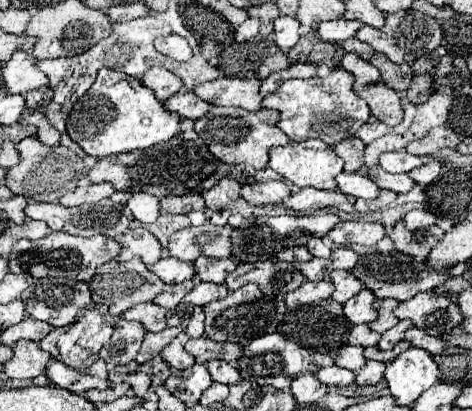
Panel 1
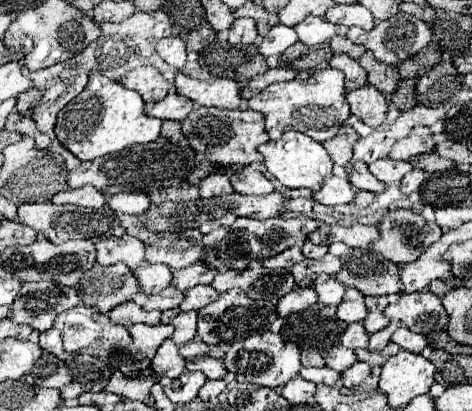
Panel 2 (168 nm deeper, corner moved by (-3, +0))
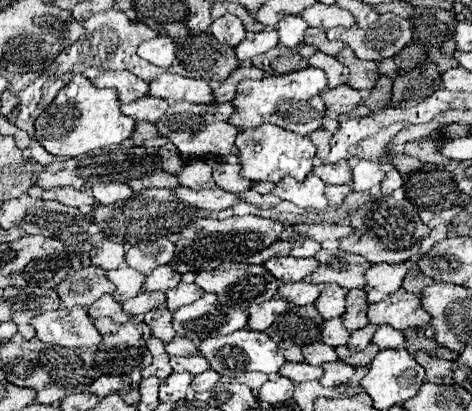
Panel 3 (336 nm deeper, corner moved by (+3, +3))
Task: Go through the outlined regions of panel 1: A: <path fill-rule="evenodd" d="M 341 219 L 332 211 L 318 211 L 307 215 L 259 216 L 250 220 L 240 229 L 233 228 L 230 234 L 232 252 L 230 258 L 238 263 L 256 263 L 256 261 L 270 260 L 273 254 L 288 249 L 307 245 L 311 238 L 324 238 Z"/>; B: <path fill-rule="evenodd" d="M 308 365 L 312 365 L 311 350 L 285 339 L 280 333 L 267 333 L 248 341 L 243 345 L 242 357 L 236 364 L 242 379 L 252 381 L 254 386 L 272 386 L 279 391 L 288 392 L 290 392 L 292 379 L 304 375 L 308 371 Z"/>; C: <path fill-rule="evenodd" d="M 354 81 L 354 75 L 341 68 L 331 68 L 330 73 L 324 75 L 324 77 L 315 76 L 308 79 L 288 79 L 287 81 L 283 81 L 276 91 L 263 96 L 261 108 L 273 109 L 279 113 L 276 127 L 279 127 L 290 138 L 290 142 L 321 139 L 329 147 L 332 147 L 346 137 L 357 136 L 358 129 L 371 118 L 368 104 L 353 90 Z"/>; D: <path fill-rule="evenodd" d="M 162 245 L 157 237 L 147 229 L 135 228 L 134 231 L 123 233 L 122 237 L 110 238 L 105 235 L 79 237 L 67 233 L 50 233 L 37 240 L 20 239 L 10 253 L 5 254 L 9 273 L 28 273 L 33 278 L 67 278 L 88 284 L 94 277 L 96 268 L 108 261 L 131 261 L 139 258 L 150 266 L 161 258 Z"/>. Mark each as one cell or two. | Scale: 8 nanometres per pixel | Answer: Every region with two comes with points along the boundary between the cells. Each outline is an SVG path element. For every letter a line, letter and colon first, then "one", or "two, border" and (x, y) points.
A: one
B: one
C: one
D: two, border (115, 238), (114, 240), (119, 247), (119, 251), (114, 257), (115, 259)

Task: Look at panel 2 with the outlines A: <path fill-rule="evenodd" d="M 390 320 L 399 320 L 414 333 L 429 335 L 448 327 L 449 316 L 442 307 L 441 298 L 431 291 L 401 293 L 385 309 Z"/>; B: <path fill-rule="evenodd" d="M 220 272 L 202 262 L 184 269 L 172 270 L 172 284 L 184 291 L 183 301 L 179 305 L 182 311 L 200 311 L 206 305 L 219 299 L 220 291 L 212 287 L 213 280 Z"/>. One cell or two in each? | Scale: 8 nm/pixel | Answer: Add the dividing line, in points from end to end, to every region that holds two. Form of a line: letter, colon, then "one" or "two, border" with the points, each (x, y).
A: one
B: two, border (211, 284), (195, 284), (184, 291)

